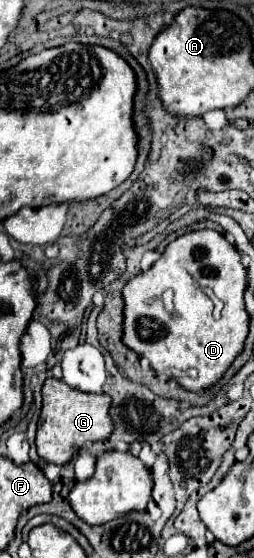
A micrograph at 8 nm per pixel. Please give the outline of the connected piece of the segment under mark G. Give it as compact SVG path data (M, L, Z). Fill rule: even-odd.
M47 379L43 383L43 409L37 427L37 453L47 463L65 465L69 463L87 443L107 441L115 431L109 415L111 397L105 393L81 393L59 379Z

